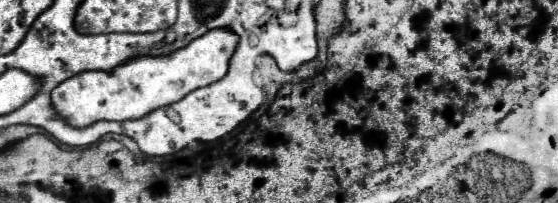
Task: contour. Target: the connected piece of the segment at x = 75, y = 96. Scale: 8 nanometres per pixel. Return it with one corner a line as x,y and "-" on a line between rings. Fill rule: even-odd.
209,30
189,46
171,56
139,56
109,72
83,72
59,84
51,98
55,110
75,128
85,128
97,120
137,120
149,112
185,98
191,90
221,80
229,70
229,58
239,42
231,30

